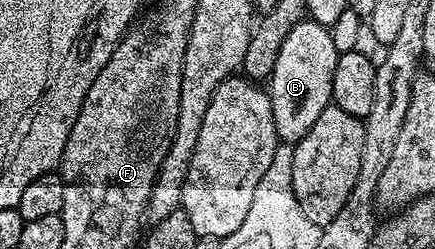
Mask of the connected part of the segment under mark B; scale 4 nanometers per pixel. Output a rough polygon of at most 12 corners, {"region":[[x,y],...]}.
{"region":[[297,23],[268,80],[281,142],[331,106],[330,28]]}

